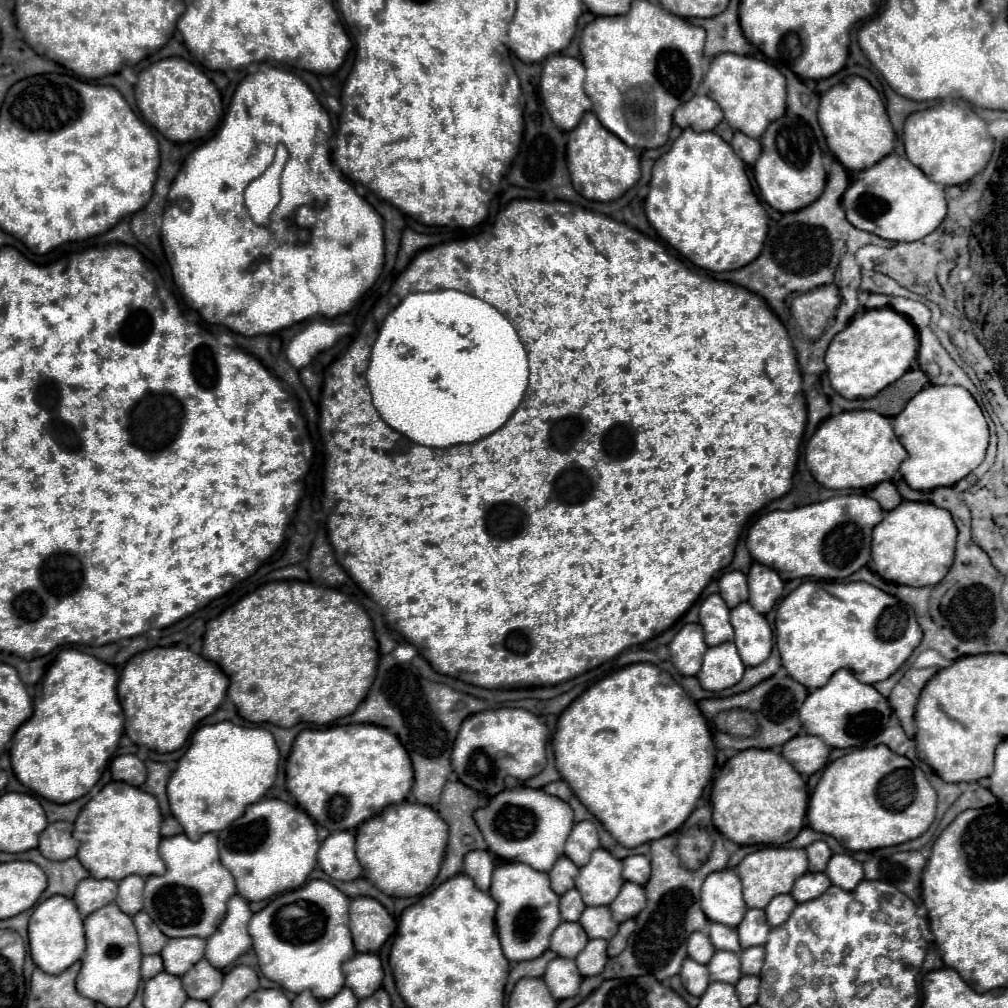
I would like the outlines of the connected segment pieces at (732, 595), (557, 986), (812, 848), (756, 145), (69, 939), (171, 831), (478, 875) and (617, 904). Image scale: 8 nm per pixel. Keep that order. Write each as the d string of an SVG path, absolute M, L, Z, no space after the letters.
M730 571L724 573L718 581L720 585L720 595L728 603L728 607L736 607L736 603L742 603L748 599L748 583L746 575L742 571Z
M556 957L548 963L544 981L548 983L548 989L552 991L552 997L556 1001L574 997L578 993L578 987L582 983L582 975L574 963L574 959Z
M814 841L812 845L806 847L806 853L808 853L810 871L824 871L828 865L828 859L832 857L832 851L826 845L826 841Z
M734 133L734 139L732 139L732 149L734 153L748 165L754 165L758 155L760 155L760 141L758 139L752 139L744 133Z
M54 895L34 909L28 925L28 937L30 937L30 955L44 973L64 971L64 967L70 967L84 955L82 915L78 913L74 901L64 895Z
M166 817L162 823L162 837L172 837L172 835L180 835L184 829L180 827L180 823L174 817Z
M470 851L464 857L464 873L474 879L476 887L482 891L490 889L490 877L494 871L494 859L490 851Z
M624 883L620 895L610 903L610 911L616 923L622 923L624 919L634 919L644 909L644 903L644 889L636 883Z

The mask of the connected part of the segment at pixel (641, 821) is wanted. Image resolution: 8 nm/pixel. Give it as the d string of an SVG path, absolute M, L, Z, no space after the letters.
M652 663L626 665L588 687L560 715L552 745L562 779L624 847L638 847L676 831L694 811L716 765L716 747L698 705L666 671Z

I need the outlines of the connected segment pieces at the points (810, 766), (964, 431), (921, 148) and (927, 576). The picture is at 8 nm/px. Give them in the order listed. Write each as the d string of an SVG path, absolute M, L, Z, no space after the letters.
M806 733L792 737L782 747L782 755L802 775L812 775L818 769L822 769L828 761L828 753L830 753L830 747L820 737L806 735Z
M928 385L920 393L916 393L908 405L892 419L892 427L904 449L908 451L908 459L900 465L902 479L916 491L932 491L936 487L952 487L960 479L964 479L972 469L976 469L988 447L988 423L982 415L982 409L974 401L974 397L958 385Z
M954 101L912 113L904 123L902 141L908 159L922 169L928 179L940 185L962 185L984 171L994 145L988 125L970 107L962 107Z
M902 501L900 507L886 513L872 533L869 568L886 581L910 587L940 583L952 567L958 529L952 515L932 503Z

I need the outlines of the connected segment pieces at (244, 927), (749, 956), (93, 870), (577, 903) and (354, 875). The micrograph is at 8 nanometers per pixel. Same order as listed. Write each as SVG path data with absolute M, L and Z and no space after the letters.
M240 895L230 897L228 913L214 935L206 939L206 959L216 967L222 969L236 961L242 953L246 953L252 945L248 935L248 921L252 913L248 909L248 901L240 899Z
M748 947L740 951L740 963L744 975L758 975L764 963L764 947Z
M108 783L78 815L74 837L80 841L78 859L94 879L124 879L128 875L162 875L166 865L158 853L162 813L154 795L128 783Z
M570 889L566 891L562 897L560 897L560 915L562 915L562 921L578 921L580 913L586 909L582 897L580 897L580 891L576 889Z
M338 831L324 839L318 851L318 867L336 881L354 881L360 877L362 867L354 853L354 833Z

